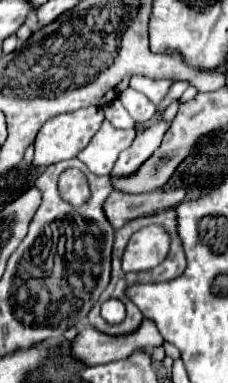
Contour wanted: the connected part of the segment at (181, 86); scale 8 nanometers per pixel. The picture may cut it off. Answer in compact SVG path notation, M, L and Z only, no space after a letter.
M178 81L175 82L168 94L165 96L165 98L162 100L162 102L157 107L157 112L162 113L165 111L165 109L176 99L179 99L180 96L183 94L183 92L189 87L188 82L184 81Z

